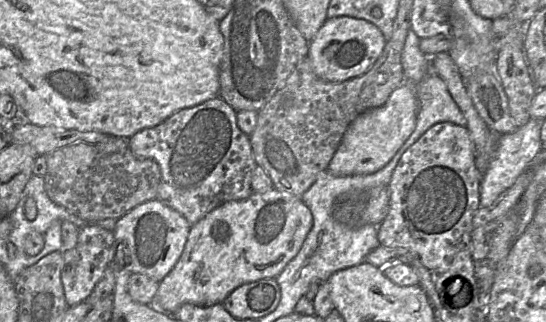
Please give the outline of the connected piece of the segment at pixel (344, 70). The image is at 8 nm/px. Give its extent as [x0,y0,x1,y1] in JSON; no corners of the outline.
[307,16,387,83]

